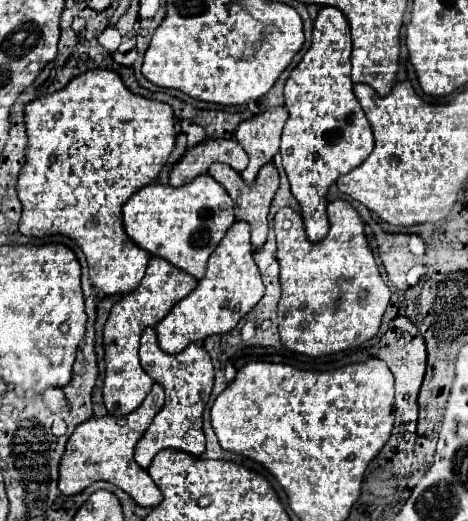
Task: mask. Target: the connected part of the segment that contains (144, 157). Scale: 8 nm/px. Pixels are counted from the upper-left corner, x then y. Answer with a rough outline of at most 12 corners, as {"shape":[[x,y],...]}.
{"shape":[[93,69],[27,103],[19,231],[65,235],[107,295],[149,253],[121,207],[171,105]]}

